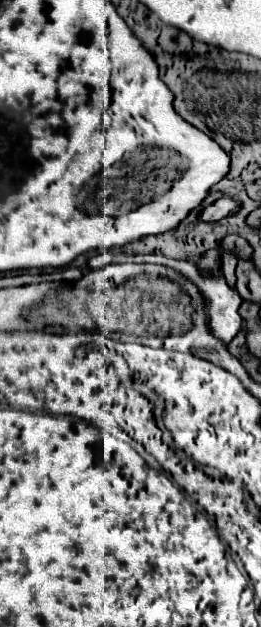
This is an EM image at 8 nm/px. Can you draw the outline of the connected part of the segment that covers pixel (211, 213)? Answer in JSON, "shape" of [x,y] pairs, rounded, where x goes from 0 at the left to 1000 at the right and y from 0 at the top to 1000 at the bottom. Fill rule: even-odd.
{"shape":[[[851,314],[851,317],[835,317],[828,324],[782,330],[782,333],[766,337],[759,349],[766,349],[766,352],[835,352],[835,349],[866,346],[866,343],[874,343],[889,333],[904,333],[904,330],[912,330],[912,324],[904,324],[897,317]]]}

